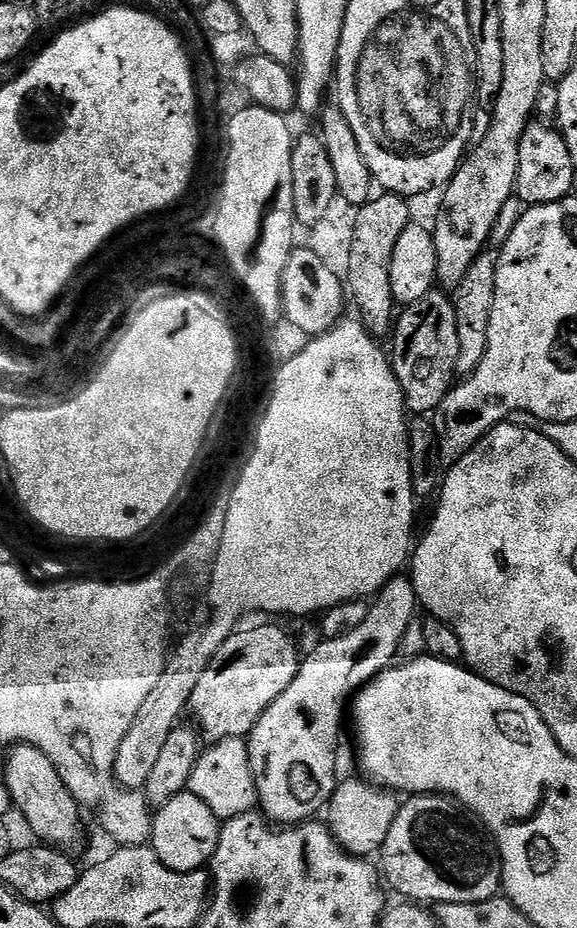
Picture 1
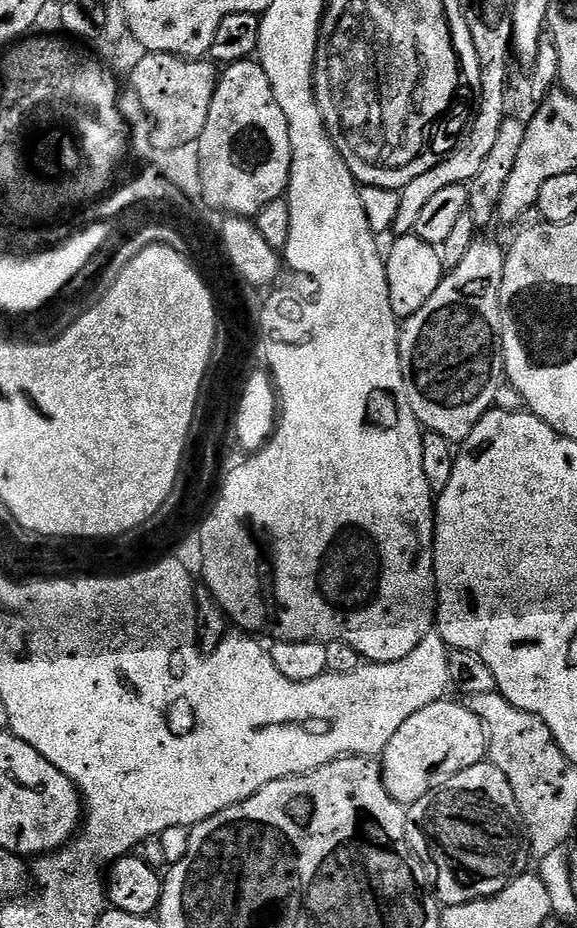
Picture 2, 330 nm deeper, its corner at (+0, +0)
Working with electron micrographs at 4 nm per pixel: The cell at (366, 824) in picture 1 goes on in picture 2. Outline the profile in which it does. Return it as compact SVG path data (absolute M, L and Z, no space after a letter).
M438 699L430 706L418 710L418 714L406 718L406 722L402 722L398 734L394 734L394 738L390 738L386 750L382 753L384 785L389 794L402 805L410 806L414 802L426 798L431 792L437 792L442 786L449 784L462 770L475 764L485 763L490 743L487 728L484 727L480 716L474 714L467 703L459 704L456 700L448 699Z

